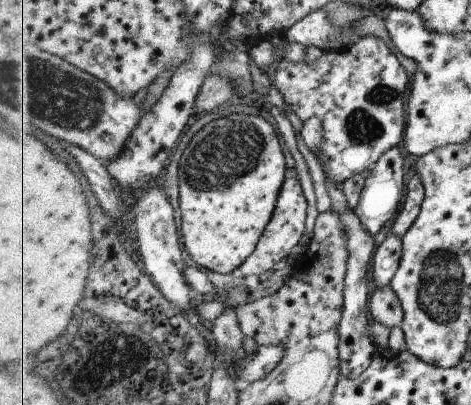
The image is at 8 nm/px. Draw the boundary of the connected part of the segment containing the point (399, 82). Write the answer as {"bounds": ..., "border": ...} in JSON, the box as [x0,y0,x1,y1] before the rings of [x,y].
{"bounds":[274,37,410,190],"border":[[[364,37],[348,46],[325,52],[312,65],[306,64],[305,61],[291,63],[282,59],[278,64],[274,83],[300,120],[305,121],[313,116],[323,120],[325,140],[319,148],[319,158],[325,163],[323,171],[327,179],[342,190],[345,189],[348,180],[362,171],[372,171],[381,157],[396,148],[404,138],[407,130],[404,98],[410,86],[410,76],[400,64],[398,56],[380,38]]]}

